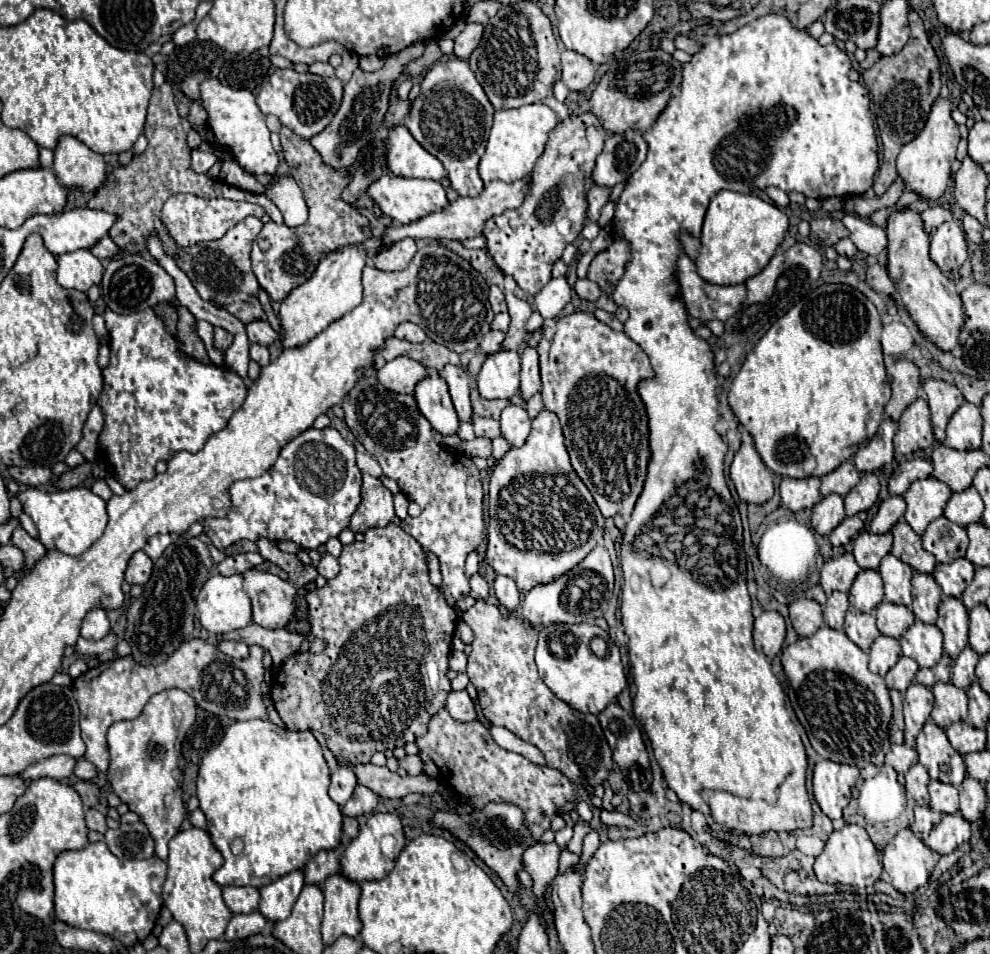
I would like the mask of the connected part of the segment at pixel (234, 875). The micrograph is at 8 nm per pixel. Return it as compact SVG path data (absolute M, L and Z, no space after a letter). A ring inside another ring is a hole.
M247 720L233 722L221 742L205 754L197 774L197 798L199 808L207 818L207 832L215 848L223 854L223 866L213 874L219 886L255 886L261 888L293 870L305 866L305 862L323 848L335 848L341 842L343 814L339 806L329 798L329 768L323 758L323 750L311 732L297 732L285 726L277 726L271 720ZM239 836L245 850L235 856L229 848L231 840Z

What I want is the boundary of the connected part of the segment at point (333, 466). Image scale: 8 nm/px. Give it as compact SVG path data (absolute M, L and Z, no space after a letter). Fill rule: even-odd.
M333 426L323 430L309 428L283 446L277 462L263 474L251 480L239 480L231 486L231 510L223 518L207 518L203 522L205 534L215 544L215 548L225 550L241 540L257 540L265 536L273 542L293 540L303 550L313 550L325 544L329 538L339 536L343 528L349 526L349 518L361 500L361 470L355 464L355 448L349 444Z

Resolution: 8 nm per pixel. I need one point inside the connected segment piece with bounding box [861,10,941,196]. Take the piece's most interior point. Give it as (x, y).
(904, 86)

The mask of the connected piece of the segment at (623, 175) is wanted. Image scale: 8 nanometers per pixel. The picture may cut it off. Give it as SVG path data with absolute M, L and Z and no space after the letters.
M625 132L605 138L603 152L597 158L593 170L593 182L597 186L613 188L627 182L629 176L643 164L647 156L647 142L639 132Z

